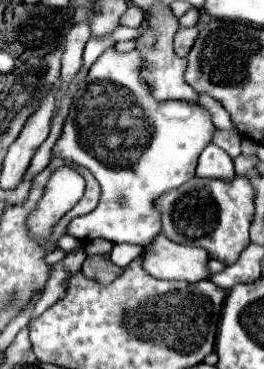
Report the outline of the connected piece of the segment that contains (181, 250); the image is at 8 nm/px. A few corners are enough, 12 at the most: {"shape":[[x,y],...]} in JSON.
{"shape":[[163,234],[143,252],[159,280],[209,280],[209,254]]}

